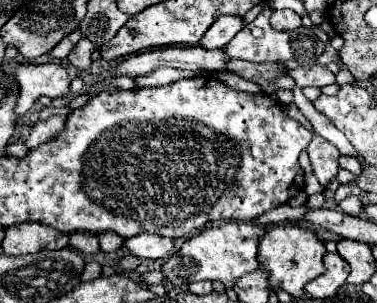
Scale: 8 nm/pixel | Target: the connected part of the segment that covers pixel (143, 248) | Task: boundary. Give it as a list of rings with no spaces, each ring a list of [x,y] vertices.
[[[141,233],[141,235],[135,235],[133,239],[125,239],[123,245],[129,249],[131,255],[139,259],[165,259],[175,249],[173,239],[151,235],[151,233]]]

